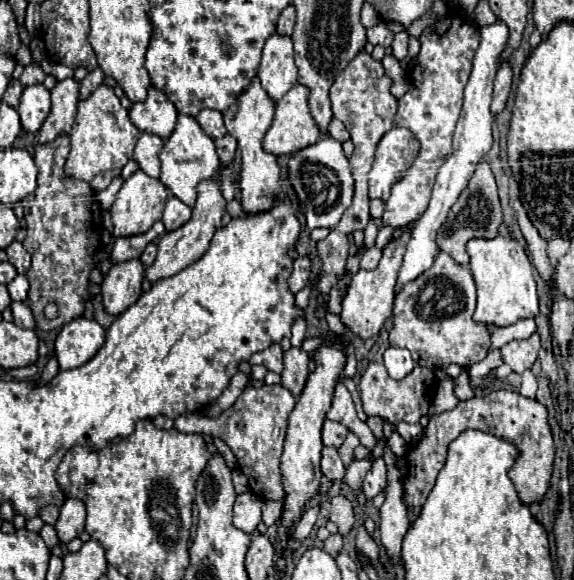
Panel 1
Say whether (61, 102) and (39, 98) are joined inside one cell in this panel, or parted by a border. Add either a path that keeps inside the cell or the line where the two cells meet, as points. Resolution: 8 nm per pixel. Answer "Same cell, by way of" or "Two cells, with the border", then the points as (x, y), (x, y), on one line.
Two cells, with the border (37, 134), (39, 129), (42, 127), (44, 120), (46, 120), (51, 110), (51, 91)

